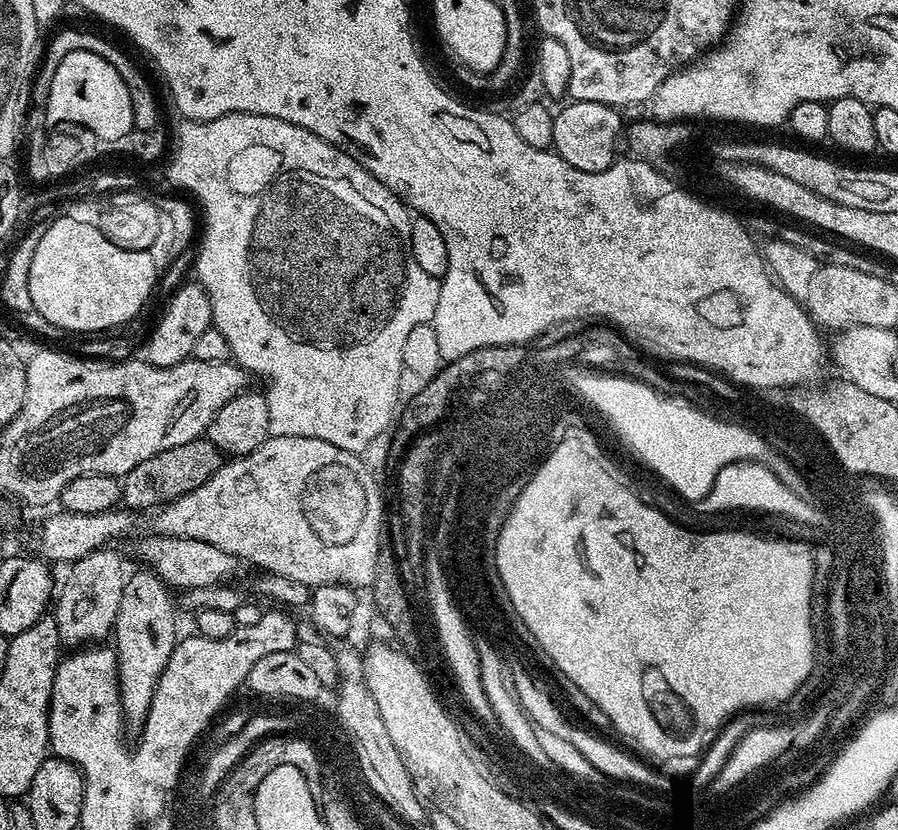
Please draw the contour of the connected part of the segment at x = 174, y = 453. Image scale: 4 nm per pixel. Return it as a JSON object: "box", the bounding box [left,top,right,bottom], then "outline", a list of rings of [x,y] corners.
{"box":[121,437,224,511],"outline":[[[203,437],[183,443],[182,446],[172,447],[170,450],[160,451],[146,462],[139,463],[123,477],[121,487],[123,505],[133,511],[151,511],[168,504],[208,481],[223,463],[224,456],[220,449]]]}

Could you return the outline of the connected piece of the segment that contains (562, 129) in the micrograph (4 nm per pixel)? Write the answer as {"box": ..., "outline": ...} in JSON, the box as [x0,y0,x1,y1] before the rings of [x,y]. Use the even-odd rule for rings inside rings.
{"box":[552,100,622,171],"outline":[[[572,100],[564,106],[552,118],[552,148],[556,155],[578,170],[609,171],[617,159],[616,143],[622,140],[622,124],[620,128],[620,116],[616,113],[619,111],[611,104],[581,100]]]}

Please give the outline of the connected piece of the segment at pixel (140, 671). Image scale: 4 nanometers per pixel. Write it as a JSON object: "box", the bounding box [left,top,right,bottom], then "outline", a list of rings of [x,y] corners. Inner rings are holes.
{"box":[114,570,177,730],"outline":[[[151,570],[136,572],[127,577],[122,590],[122,602],[118,606],[118,618],[114,629],[116,650],[116,675],[118,677],[119,708],[122,720],[133,730],[144,727],[150,702],[156,693],[158,682],[176,649],[177,605],[172,605],[173,593],[167,584]]]}

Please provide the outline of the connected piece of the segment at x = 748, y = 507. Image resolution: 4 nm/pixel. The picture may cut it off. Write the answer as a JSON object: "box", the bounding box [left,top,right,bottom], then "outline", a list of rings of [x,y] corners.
{"box":[698,460,826,530],"outline":[[[742,460],[722,466],[722,470],[718,470],[718,478],[714,478],[714,486],[710,486],[710,490],[699,500],[698,508],[704,512],[769,512],[772,516],[805,524],[810,530],[817,530],[826,522],[826,514],[806,502],[806,498],[800,498],[758,460]]]}

